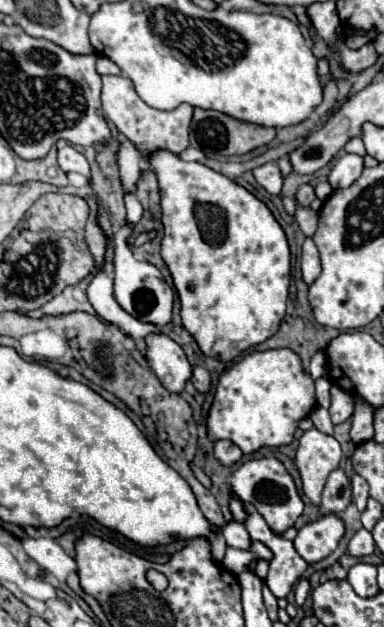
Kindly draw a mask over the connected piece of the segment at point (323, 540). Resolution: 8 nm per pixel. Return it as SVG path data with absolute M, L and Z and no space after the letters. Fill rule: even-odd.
M328 513L304 525L298 531L298 537L294 539L294 547L308 563L318 563L336 549L342 535L344 535L344 523L336 515Z

